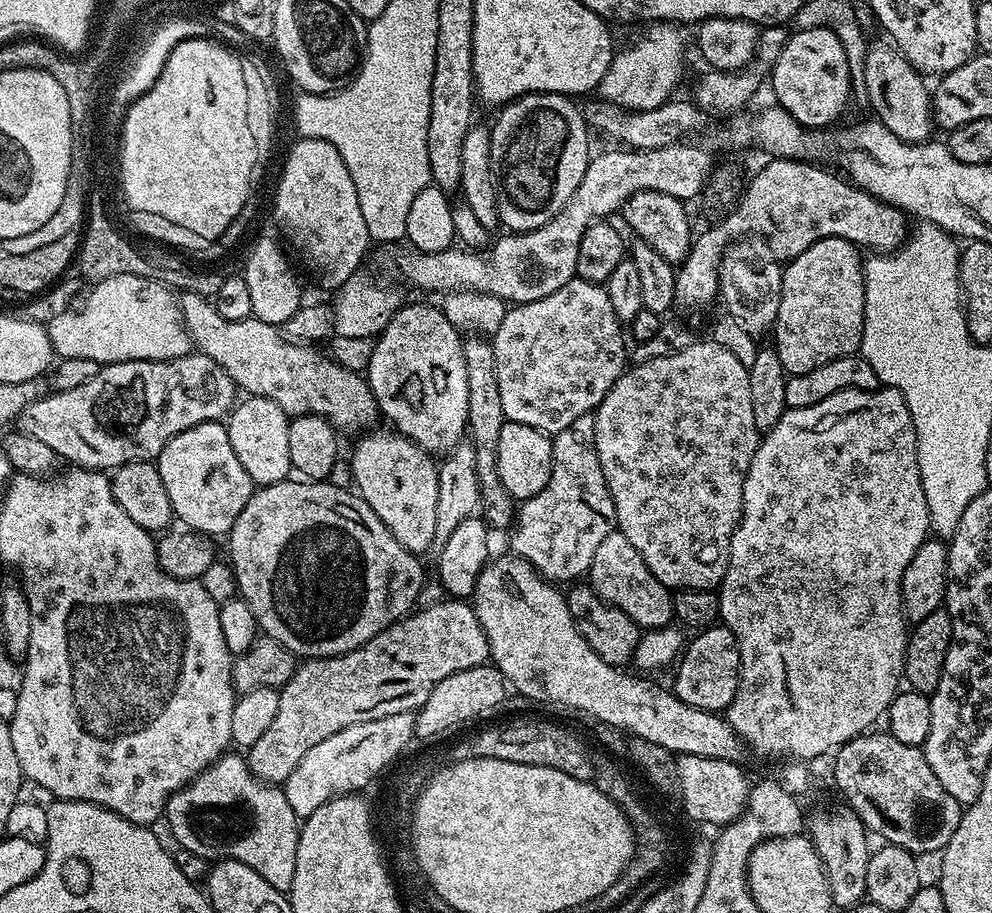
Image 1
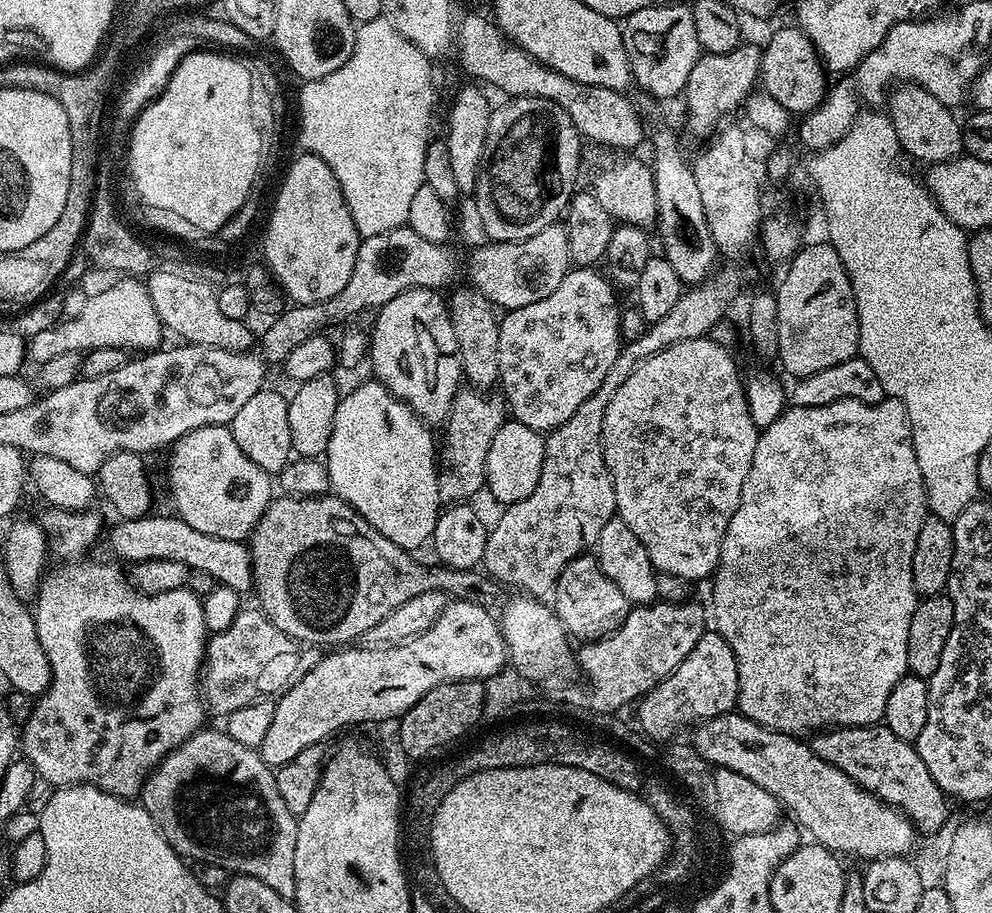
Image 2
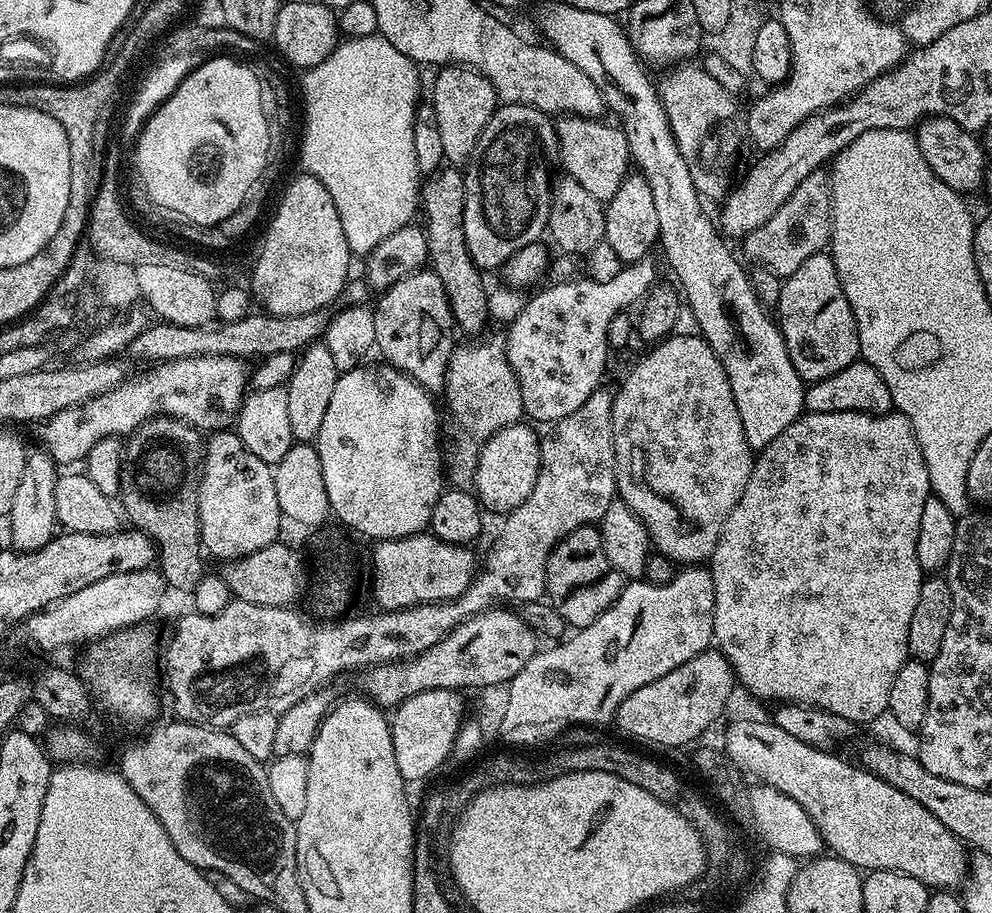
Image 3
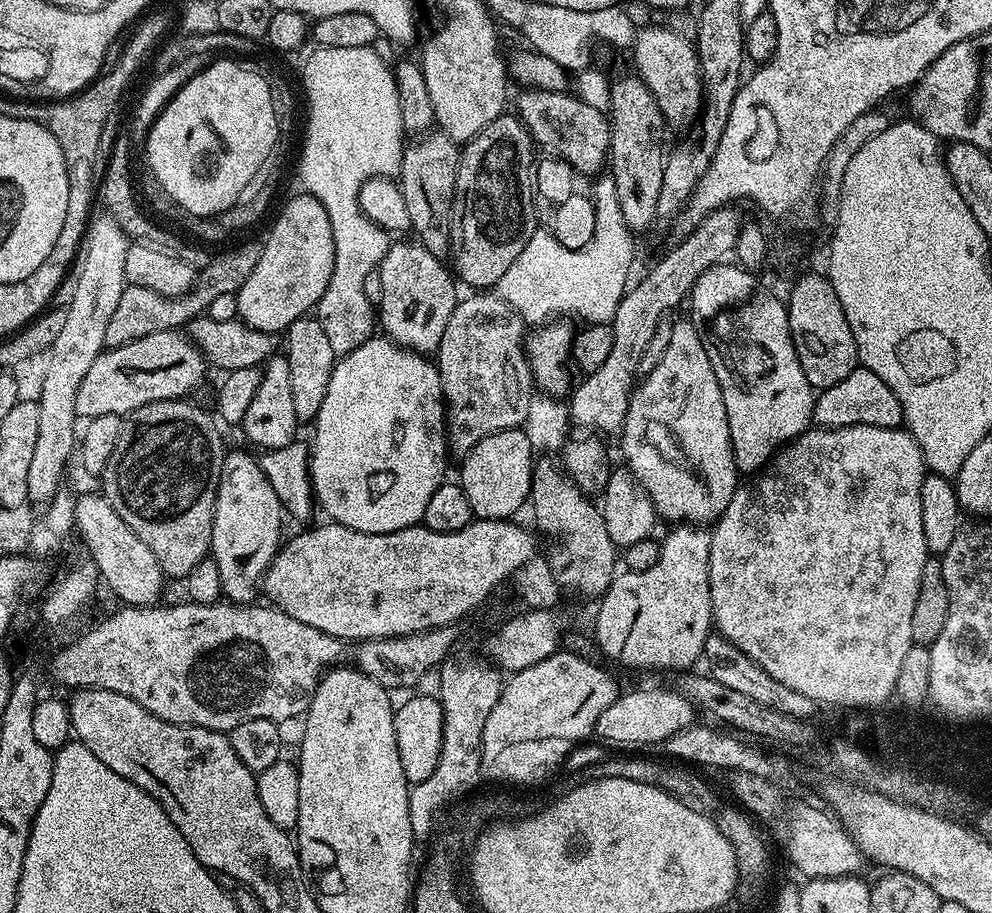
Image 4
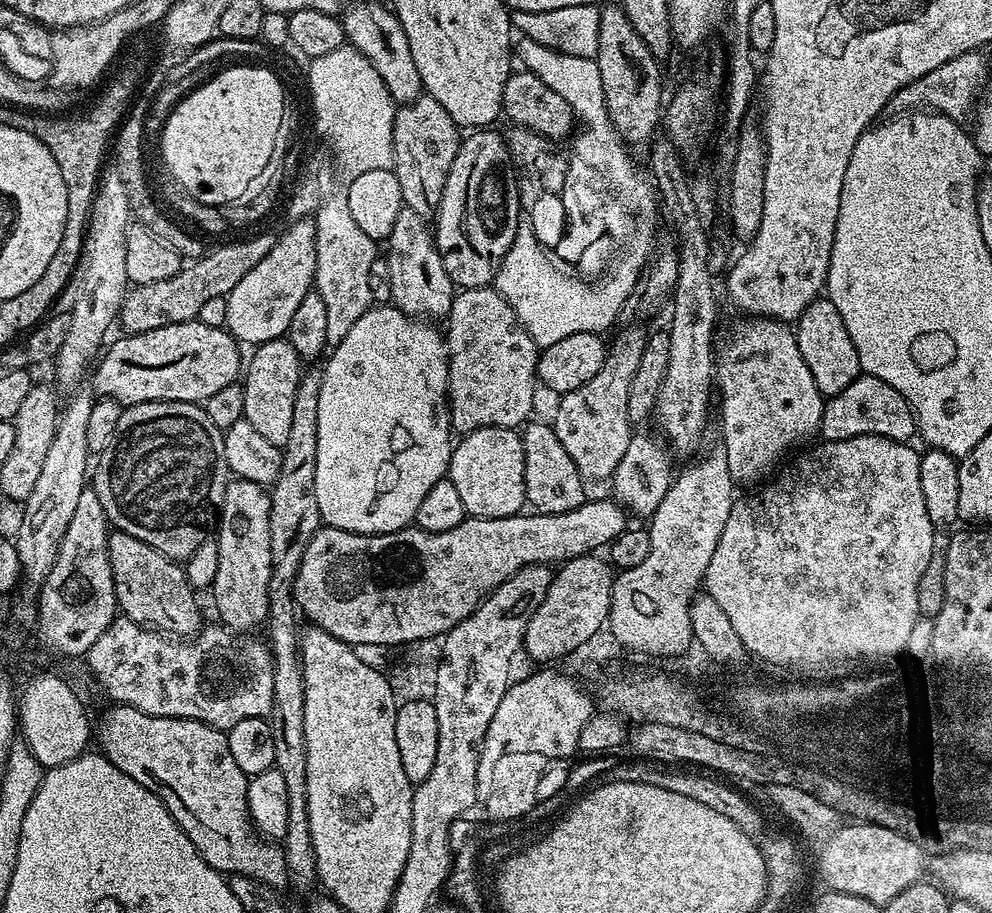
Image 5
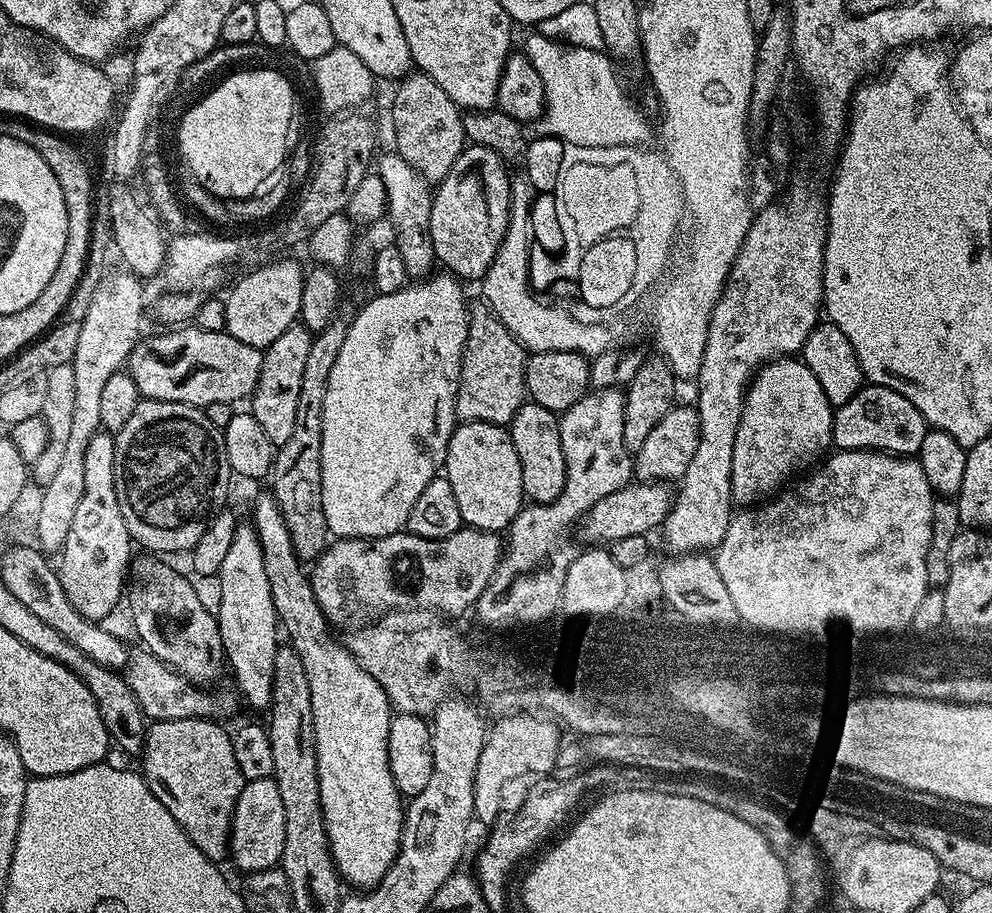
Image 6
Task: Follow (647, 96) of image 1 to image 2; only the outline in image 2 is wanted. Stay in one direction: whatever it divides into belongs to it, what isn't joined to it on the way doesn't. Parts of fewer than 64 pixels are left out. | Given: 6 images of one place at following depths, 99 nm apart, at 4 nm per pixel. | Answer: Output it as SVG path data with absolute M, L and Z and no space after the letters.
M657 2L623 17L622 31L635 87L660 100L679 97L690 78L690 70L694 70L694 62L698 62L702 54L691 7L687 3Z

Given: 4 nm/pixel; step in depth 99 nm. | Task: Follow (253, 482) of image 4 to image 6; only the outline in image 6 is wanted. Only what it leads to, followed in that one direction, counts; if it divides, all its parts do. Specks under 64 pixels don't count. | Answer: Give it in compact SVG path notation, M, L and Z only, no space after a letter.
M244 522L233 530L232 536L227 537L228 549L226 559L222 561L222 570L218 577L220 583L220 609L215 609L217 622L220 624L224 659L232 676L236 679L235 687L239 695L248 699L252 708L267 709L272 702L272 675L274 674L274 658L278 641L276 641L276 628L278 632L278 617L274 598L270 594L270 581L266 578L266 562L262 562L262 546L258 542L258 534L251 523Z

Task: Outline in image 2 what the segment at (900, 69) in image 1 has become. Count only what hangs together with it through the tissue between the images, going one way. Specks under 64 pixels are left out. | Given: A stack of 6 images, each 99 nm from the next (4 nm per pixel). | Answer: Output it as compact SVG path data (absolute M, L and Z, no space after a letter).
M901 83L893 87L886 97L886 115L894 126L894 134L898 134L898 142L905 153L908 152L924 166L944 164L948 160L957 159L964 152L962 142L962 124L949 105L938 102L934 94L930 94L922 86Z

